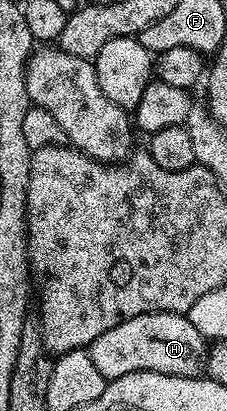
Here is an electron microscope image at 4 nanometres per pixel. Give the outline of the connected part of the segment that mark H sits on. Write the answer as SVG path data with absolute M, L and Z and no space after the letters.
M152 311L148 315L130 317L114 325L114 329L106 329L86 350L105 381L139 371L195 376L199 372L196 370L199 367L201 370L206 363L206 341L202 333L190 325L187 314L175 311Z

